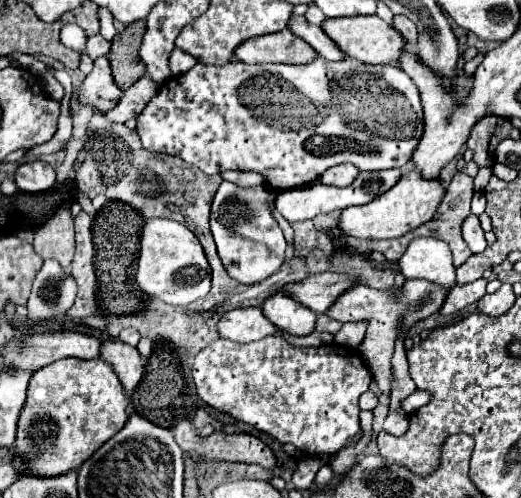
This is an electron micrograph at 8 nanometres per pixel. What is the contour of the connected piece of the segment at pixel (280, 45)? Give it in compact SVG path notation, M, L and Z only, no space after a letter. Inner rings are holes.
M284 29L274 35L260 35L236 47L236 59L244 63L310 63L316 57L316 51L292 31Z

